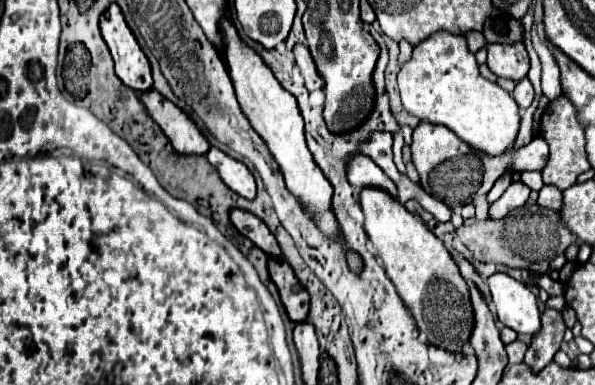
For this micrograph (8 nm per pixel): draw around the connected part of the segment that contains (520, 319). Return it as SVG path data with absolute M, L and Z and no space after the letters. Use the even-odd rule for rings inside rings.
M503 272L489 276L487 282L491 288L497 318L517 334L535 336L541 330L541 314L537 308L537 298L529 286L513 280Z

